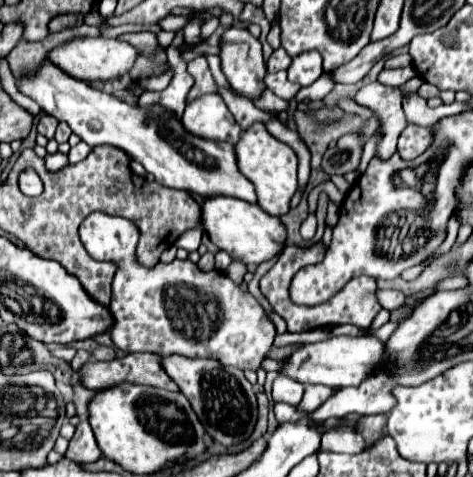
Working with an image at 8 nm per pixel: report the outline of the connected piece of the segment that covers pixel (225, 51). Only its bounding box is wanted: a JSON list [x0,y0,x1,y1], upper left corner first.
[220,27,266,99]

